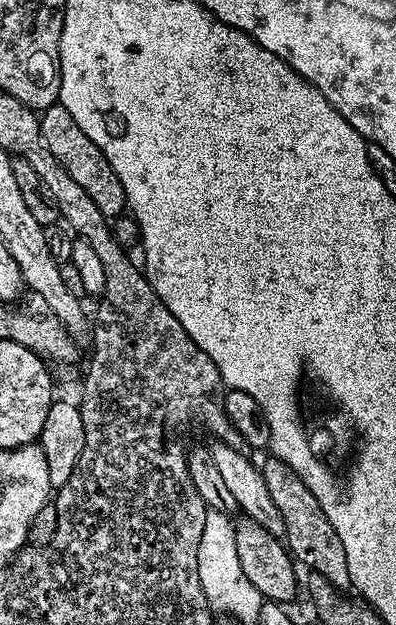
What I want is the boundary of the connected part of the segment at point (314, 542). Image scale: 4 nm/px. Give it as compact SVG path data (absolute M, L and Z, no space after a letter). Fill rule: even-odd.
M270 455L267 458L266 462L261 462L260 468L264 475L264 483L268 483L268 495L272 495L272 503L276 503L280 515L284 515L284 527L286 528L284 544L290 550L291 557L299 566L307 565L305 568L309 572L324 575L324 579L328 579L328 583L332 583L332 587L343 591L349 590L351 583L348 575L348 555L344 555L344 543L340 543L338 529L332 527L329 516L323 511L313 489L307 487L302 477L296 475L296 471L292 471L292 467L284 464L279 457Z

